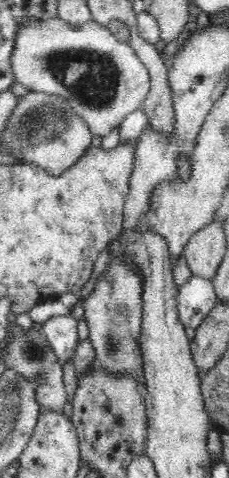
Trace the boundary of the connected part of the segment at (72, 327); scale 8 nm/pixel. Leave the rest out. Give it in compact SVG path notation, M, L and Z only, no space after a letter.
M50 314L43 319L41 329L49 339L51 347L61 357L65 364L71 356L78 342L77 319L71 314Z

